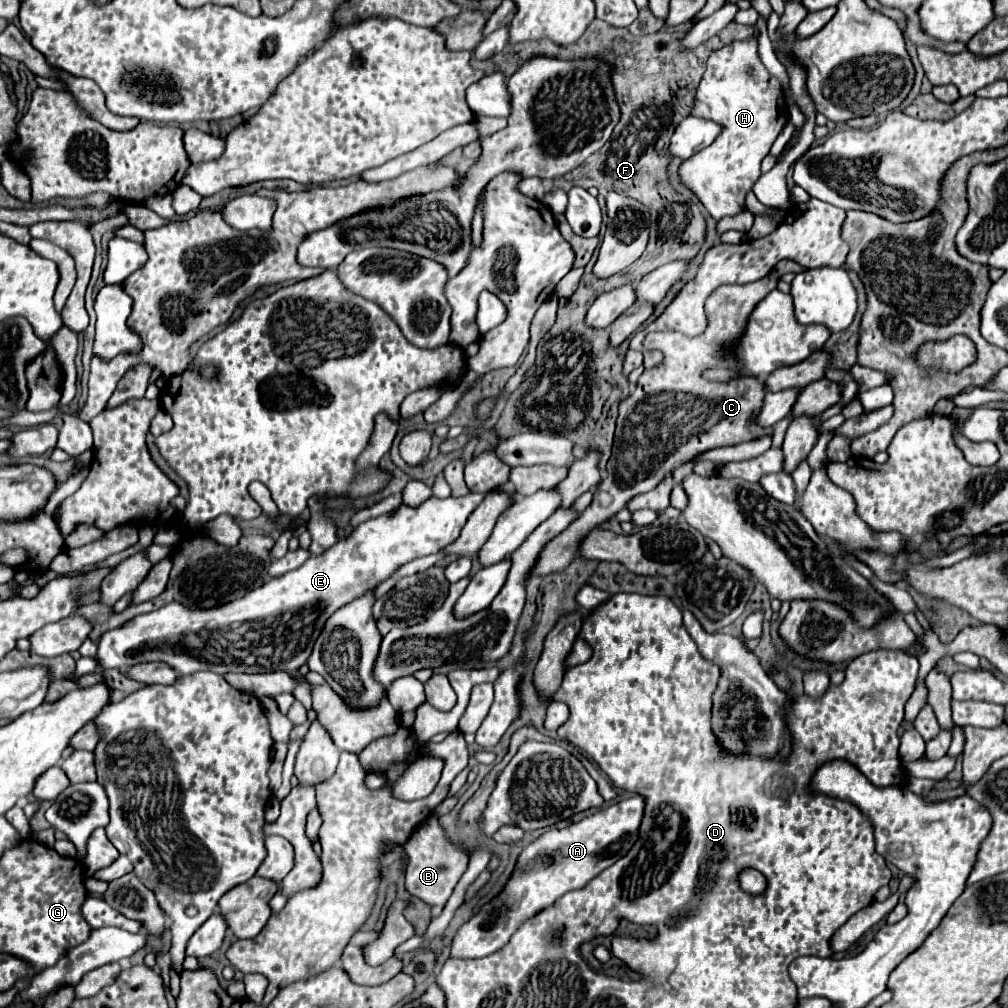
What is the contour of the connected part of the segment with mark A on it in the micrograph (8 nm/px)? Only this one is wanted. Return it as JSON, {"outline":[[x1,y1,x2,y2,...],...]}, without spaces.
{"outline":[[634,795,594,815,564,827,550,829,534,843,530,843,518,857,514,873,504,891,486,903,474,917,470,917,454,935,450,945,450,957,456,959,480,959,502,949,510,935,530,917,550,907,558,897,568,891,582,889,590,879,618,861,630,851,638,839,638,827,644,813,644,799]]}

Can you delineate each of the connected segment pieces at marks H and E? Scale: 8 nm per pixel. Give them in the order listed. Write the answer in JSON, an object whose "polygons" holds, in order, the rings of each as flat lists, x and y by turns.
{"polygons":[[[752,35,750,39,736,41,730,45,724,45,722,49,714,51,706,61,706,73,700,81,696,103,692,115,712,119,716,123,722,123,724,129,718,135,718,139,702,149,698,155,692,155,680,165,680,179,686,187,690,187,702,205,708,209,708,213,720,221,722,217,732,217,744,211,744,197,760,177,760,163,768,155,774,139,778,137,780,129,788,123,788,107,784,101,784,93,780,87,780,81,770,75,770,71,762,65,758,57,758,35]],[[470,493,460,499,430,497,418,507,402,503,394,513,356,525,346,539,340,539,322,555,310,555,302,567,266,581,234,603,212,609,190,609,170,603,158,611,138,615,100,637,94,655,98,669,124,671,146,661,164,661,180,675,196,671,226,675,298,669,308,661,326,619,338,607,376,589,412,559,438,553,454,543,482,497,482,493]]]}

